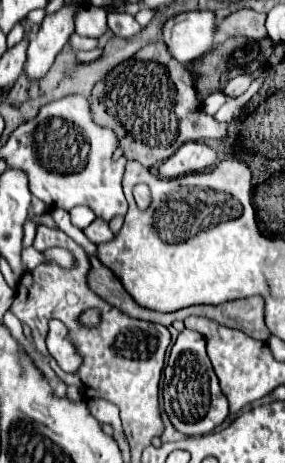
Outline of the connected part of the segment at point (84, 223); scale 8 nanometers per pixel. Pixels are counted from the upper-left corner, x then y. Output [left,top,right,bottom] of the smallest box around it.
[70,206,96,228]

